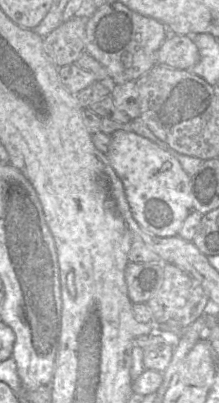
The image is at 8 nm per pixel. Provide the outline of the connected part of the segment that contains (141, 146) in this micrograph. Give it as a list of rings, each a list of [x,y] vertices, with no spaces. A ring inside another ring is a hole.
[[[119,130],[111,136],[106,154],[115,173],[122,181],[133,218],[146,232],[158,237],[176,236],[187,215],[193,210],[191,177],[180,162],[154,142],[131,131]]]

